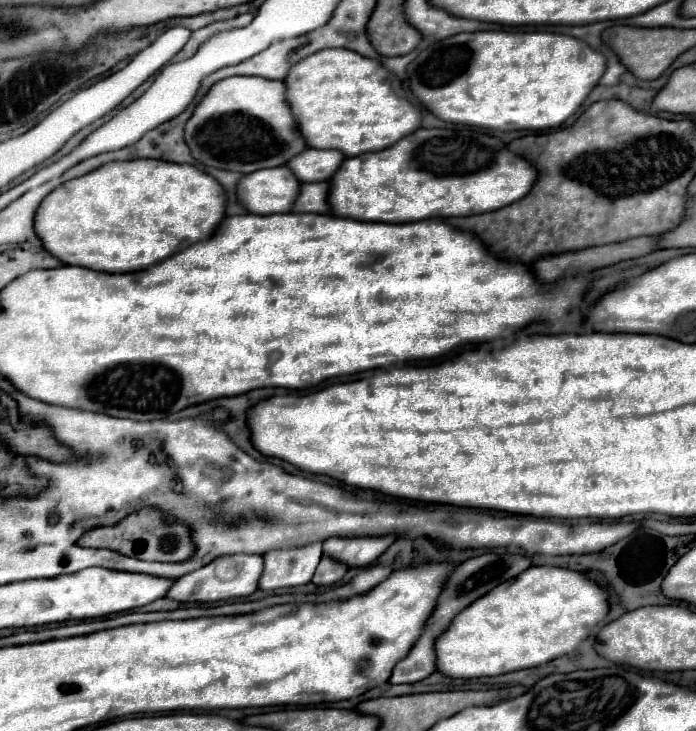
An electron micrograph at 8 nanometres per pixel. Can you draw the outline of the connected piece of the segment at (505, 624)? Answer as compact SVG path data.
M552 565L530 567L528 571L520 573L520 577L504 581L504 585L492 589L488 597L480 597L480 601L464 609L460 617L454 617L452 625L436 641L436 657L438 657L436 665L440 673L464 679L492 677L518 669L538 667L558 657L572 655L590 635L598 633L606 625L604 619L608 611L610 611L608 593L588 575Z

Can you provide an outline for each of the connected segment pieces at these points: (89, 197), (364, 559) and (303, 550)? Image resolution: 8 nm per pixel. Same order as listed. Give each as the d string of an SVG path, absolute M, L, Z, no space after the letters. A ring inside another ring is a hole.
M160 159L112 161L54 189L36 213L36 233L42 237L44 247L66 265L80 265L106 273L134 273L184 251L188 245L212 237L226 217L226 205L228 197L224 187L194 165Z
M394 535L384 537L330 537L322 543L326 555L350 565L370 565L374 563L394 541Z
M320 541L306 547L268 551L264 555L264 573L260 577L260 589L274 591L280 587L298 587L308 583L320 557Z

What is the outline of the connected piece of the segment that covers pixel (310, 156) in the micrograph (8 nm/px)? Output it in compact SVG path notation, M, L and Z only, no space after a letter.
M306 149L304 153L296 155L292 161L288 161L288 167L294 169L294 175L300 183L312 183L312 181L330 181L332 175L340 169L346 155L336 149Z

